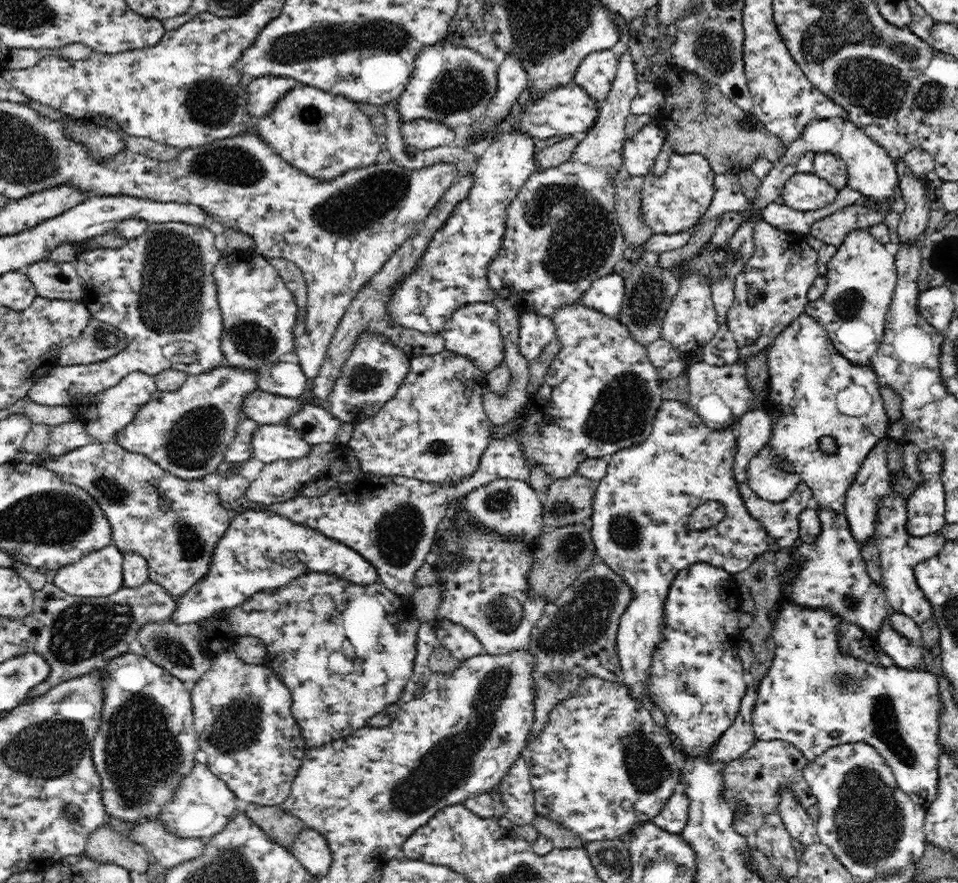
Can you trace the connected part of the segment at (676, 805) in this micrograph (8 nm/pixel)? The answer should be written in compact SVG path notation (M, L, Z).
M674 793L666 806L652 820L652 823L673 835L682 835L689 817L689 798L684 793Z

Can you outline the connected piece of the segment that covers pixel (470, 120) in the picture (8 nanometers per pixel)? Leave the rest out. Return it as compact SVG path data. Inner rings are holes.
M443 39L418 52L415 67L407 87L397 103L397 114L404 123L428 119L442 123L452 130L472 126L482 118L497 91L499 66L482 53L466 45L452 44Z

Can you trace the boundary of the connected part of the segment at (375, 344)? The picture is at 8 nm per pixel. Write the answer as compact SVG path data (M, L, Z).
M364 329L357 334L352 352L349 353L340 377L327 399L329 411L342 423L356 424L368 416L374 416L382 410L384 403L395 399L396 392L411 371L411 360L401 348L392 346L384 333Z

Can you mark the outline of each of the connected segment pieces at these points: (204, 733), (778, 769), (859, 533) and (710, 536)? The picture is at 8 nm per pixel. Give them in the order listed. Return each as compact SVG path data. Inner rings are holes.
M232 647L222 649L212 658L212 668L200 676L191 692L193 725L206 753L208 768L229 785L242 805L281 805L288 798L307 749L298 721L291 713L291 689L270 665L248 664L240 660Z
M757 740L748 752L727 763L723 780L726 783L724 797L734 804L734 827L744 837L752 839L756 830L764 824L768 814L779 814L780 790L789 788L797 801L806 808L817 804L816 797L803 777L804 767L809 760L786 740ZM740 803L748 803L749 812L741 816L735 810Z
M887 437L884 440L880 440L880 444L868 454L854 482L850 485L845 499L845 509L843 513L847 518L853 538L856 539L857 544L860 544L860 546L866 544L866 542L870 542L871 538L875 536L876 512L877 506L880 505L881 498L893 493L889 478L891 472L889 471L885 458L885 449L888 448L890 439L891 438Z
M664 400L656 414L651 434L646 440L610 456L607 474L596 482L597 490L589 524L597 550L597 560L606 561L627 584L631 585L635 593L634 599L623 612L619 622L617 649L623 669L622 683L627 685L630 695L642 700L642 703L662 722L656 706L652 704L648 694L645 694L645 678L649 670L650 657L663 640L662 609L676 574L681 569L699 562L710 563L735 574L746 570L760 554L776 552L780 548L772 538L769 538L762 525L747 512L740 497L733 473L734 451L737 444L731 430L708 428L687 404L676 400ZM709 501L720 502L725 506L724 518L706 530L688 531L686 526L692 511Z

